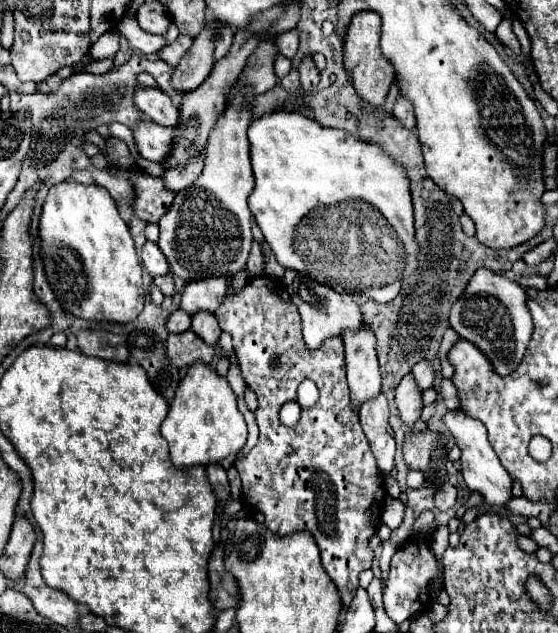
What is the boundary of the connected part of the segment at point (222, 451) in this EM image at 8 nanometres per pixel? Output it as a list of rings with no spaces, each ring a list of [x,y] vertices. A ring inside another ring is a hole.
[[[203,361],[193,363],[177,387],[173,405],[161,425],[161,435],[169,443],[171,461],[177,469],[195,465],[207,467],[211,463],[219,463],[229,453],[237,453],[247,441],[247,425],[227,377],[221,377]]]

